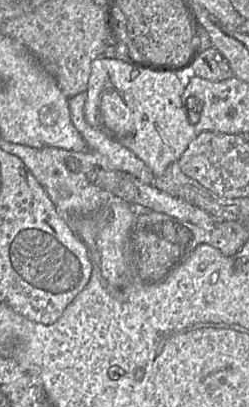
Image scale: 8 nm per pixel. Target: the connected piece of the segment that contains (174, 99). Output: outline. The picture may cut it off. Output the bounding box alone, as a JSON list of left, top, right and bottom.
[84,56,198,177]

